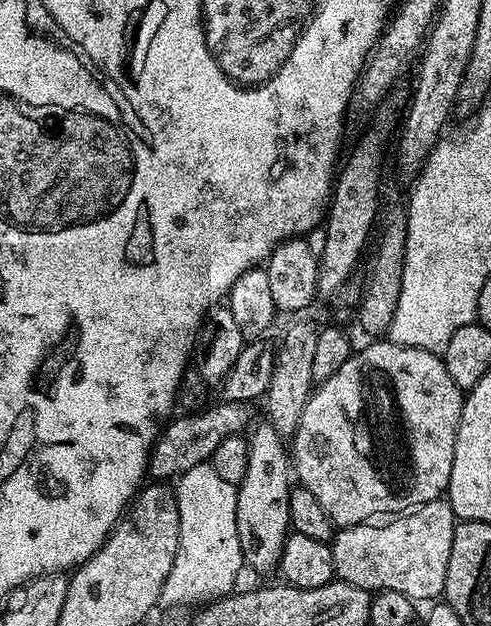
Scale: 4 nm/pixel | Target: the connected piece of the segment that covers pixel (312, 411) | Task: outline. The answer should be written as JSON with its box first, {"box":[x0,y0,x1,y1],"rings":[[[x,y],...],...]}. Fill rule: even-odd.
{"box":[289,341,465,529],"rings":[[[371,341],[364,351],[352,353],[333,377],[312,390],[289,443],[294,474],[301,486],[321,501],[325,513],[339,529],[380,517],[395,517],[423,503],[432,503],[449,485],[464,398],[465,393],[449,377],[449,369],[445,369],[434,350]]]}

